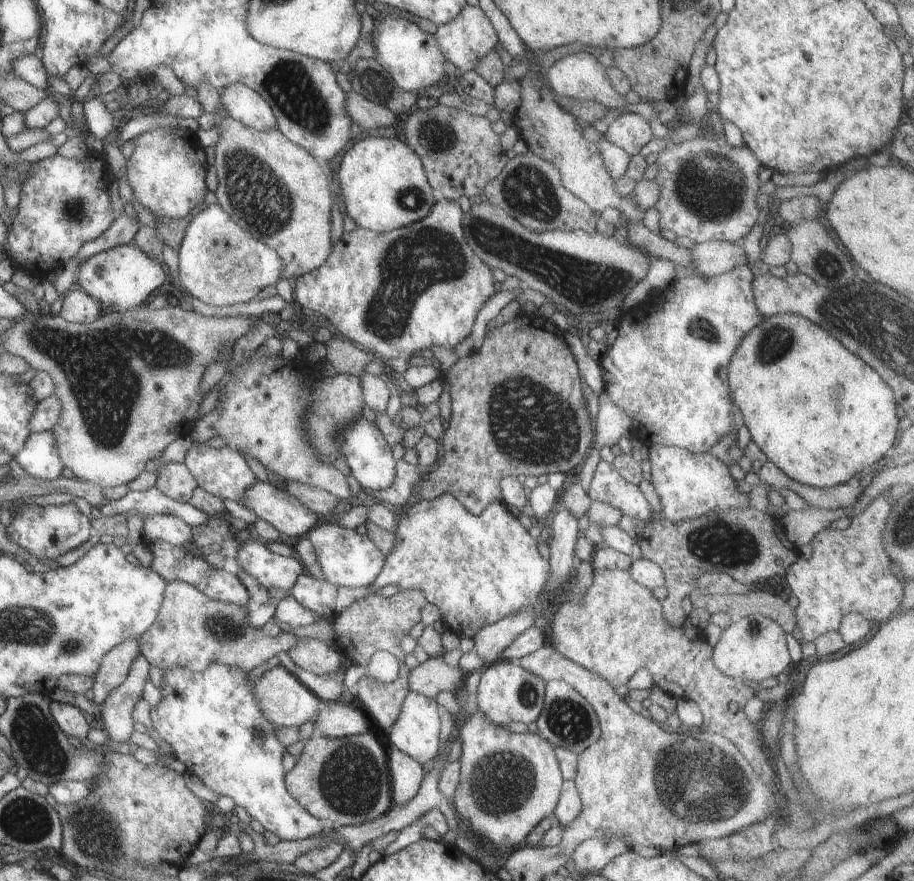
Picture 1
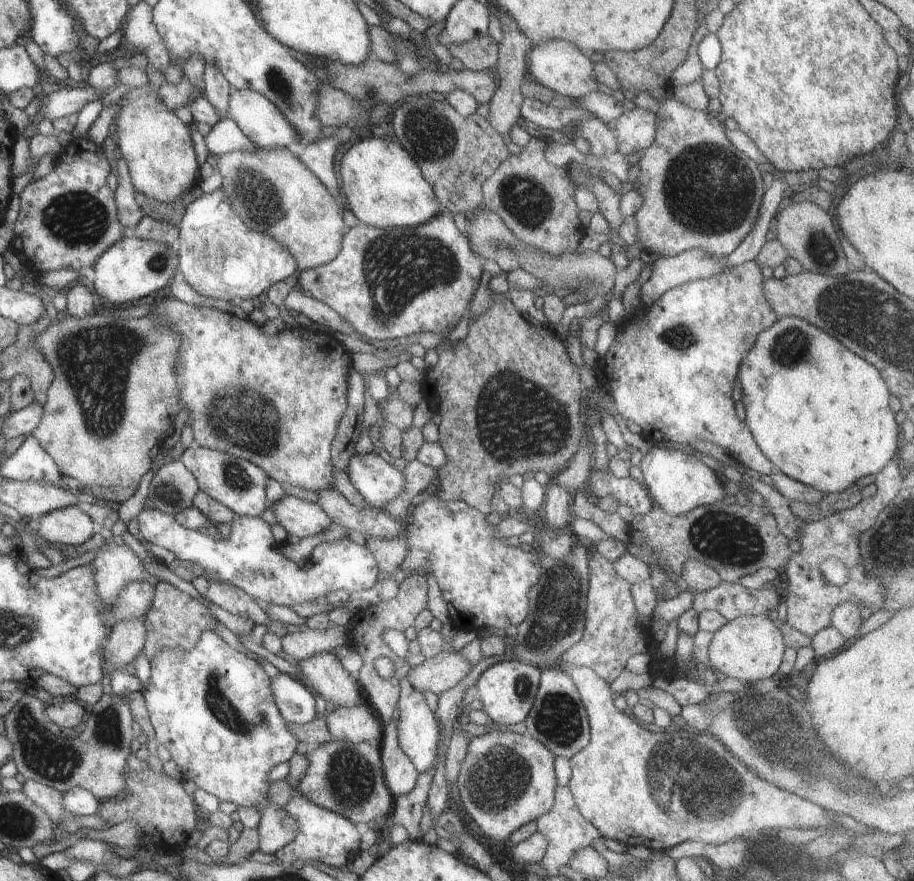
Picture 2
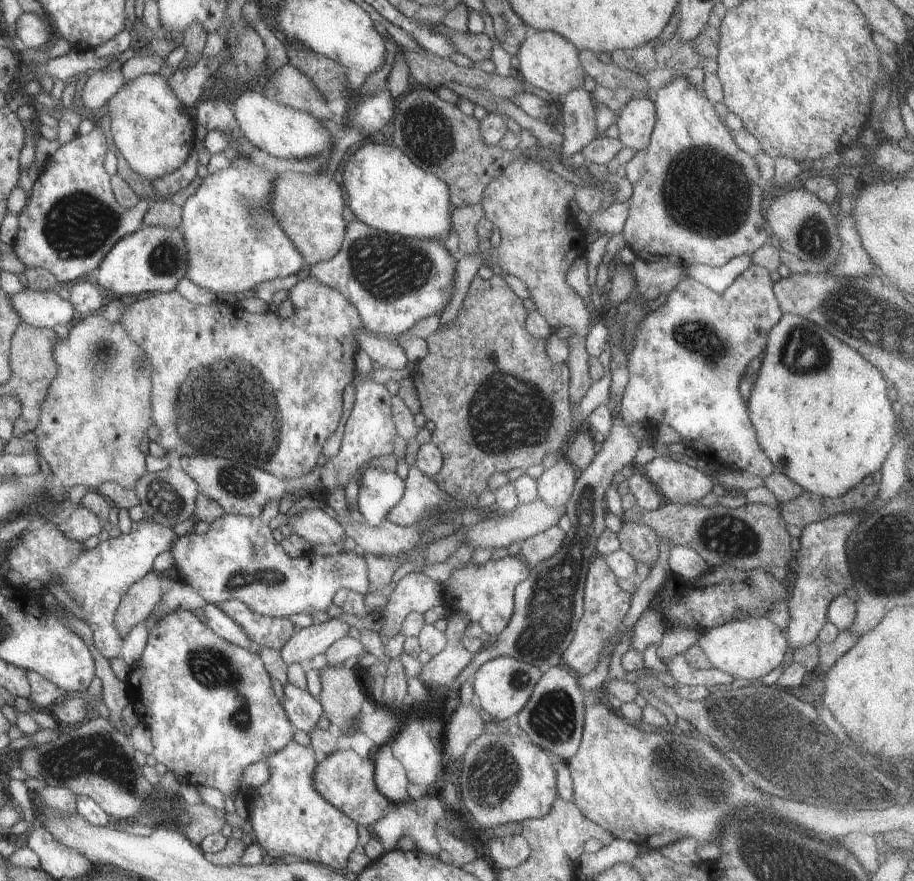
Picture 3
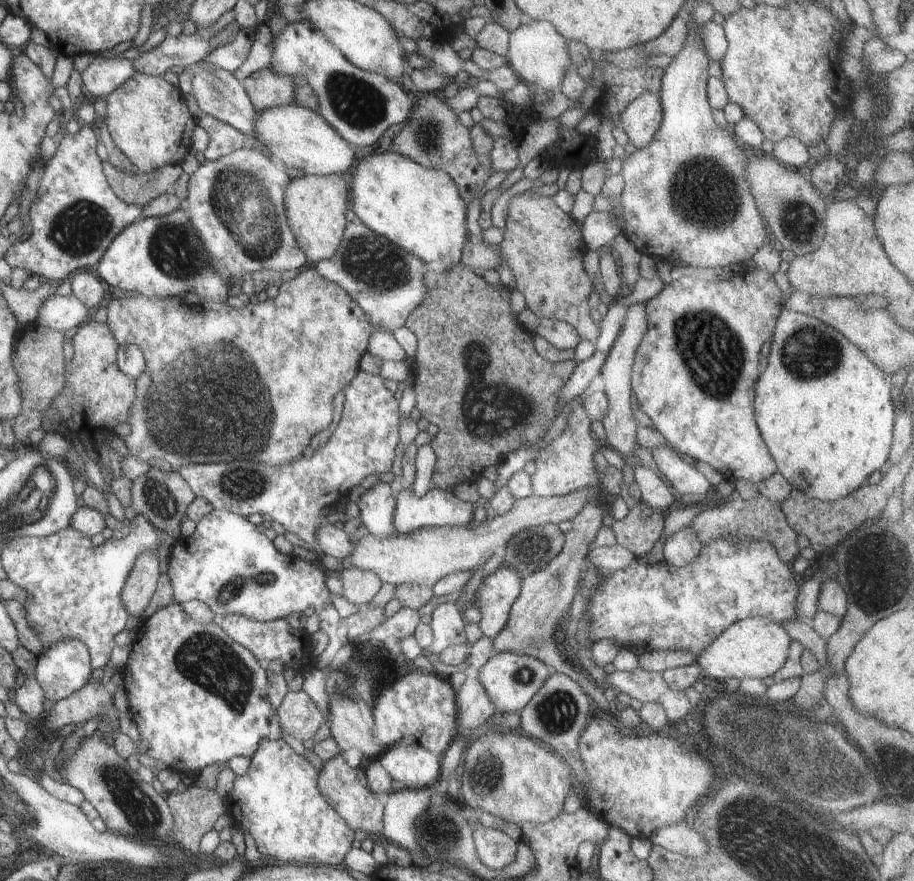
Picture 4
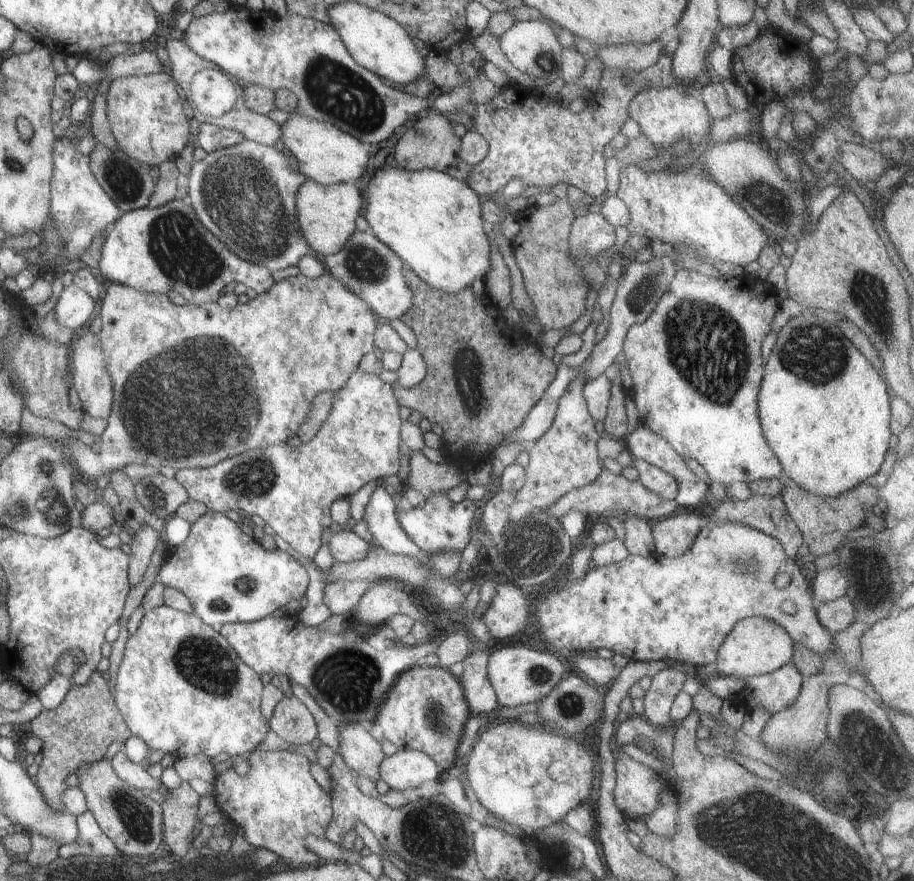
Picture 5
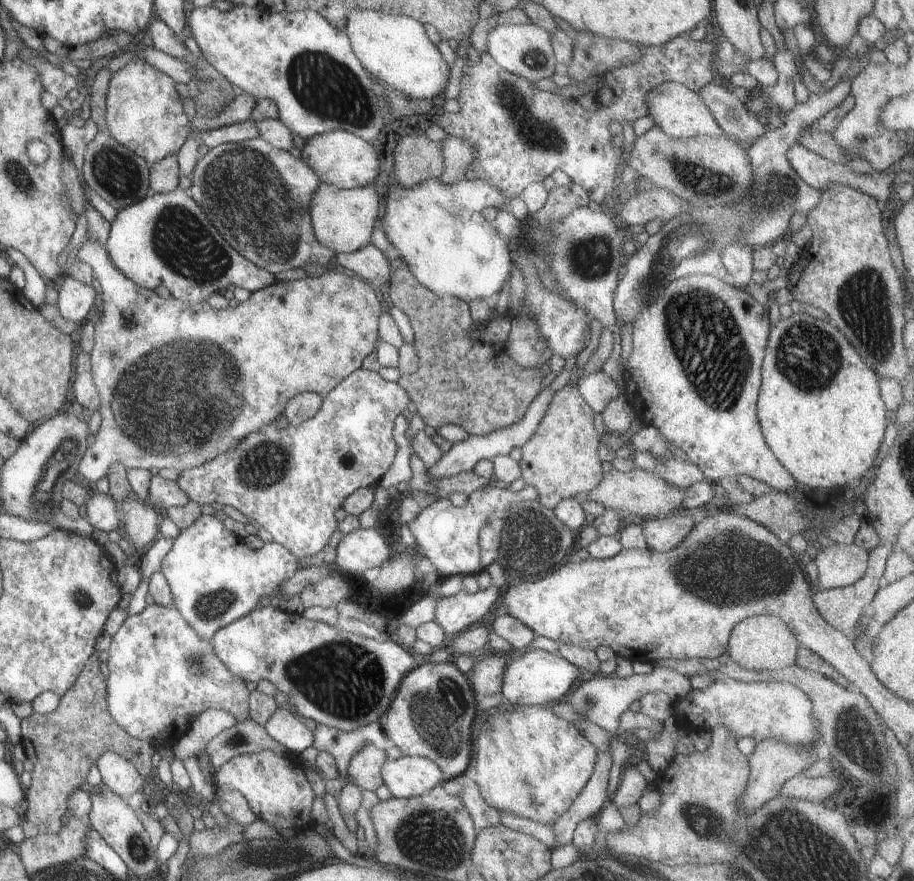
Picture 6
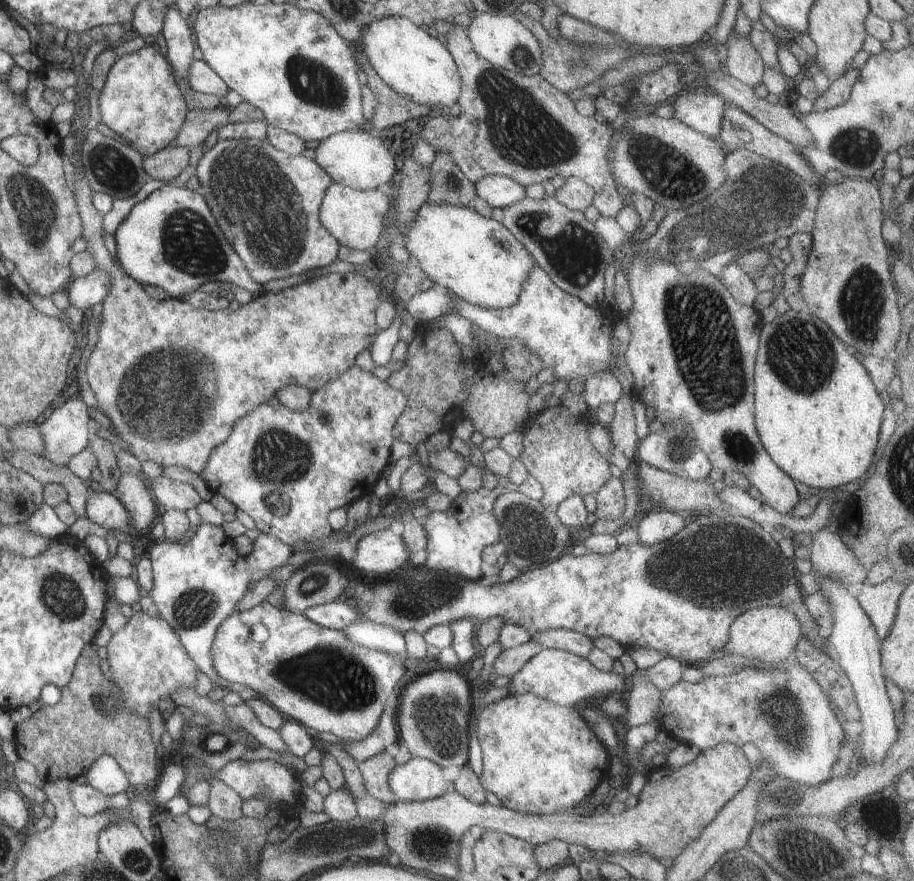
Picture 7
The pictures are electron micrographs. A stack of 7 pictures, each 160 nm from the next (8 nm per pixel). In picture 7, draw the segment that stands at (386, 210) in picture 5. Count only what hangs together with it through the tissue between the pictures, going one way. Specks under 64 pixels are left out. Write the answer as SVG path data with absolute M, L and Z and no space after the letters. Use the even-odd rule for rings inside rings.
M490 175L475 184L476 198L485 200L492 208L501 209L522 200L526 187L502 175ZM426 200L403 236L405 249L430 280L451 290L458 298L485 309L512 306L536 263L508 228L478 214L472 206Z

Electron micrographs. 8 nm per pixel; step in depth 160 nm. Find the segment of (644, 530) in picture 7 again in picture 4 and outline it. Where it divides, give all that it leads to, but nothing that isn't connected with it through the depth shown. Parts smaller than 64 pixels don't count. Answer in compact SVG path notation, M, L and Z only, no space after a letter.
M688 524L688 526L684 526L682 530L676 532L676 534L672 534L662 548L666 563L683 568L688 566L698 556L701 543L698 536L696 536L696 532Z

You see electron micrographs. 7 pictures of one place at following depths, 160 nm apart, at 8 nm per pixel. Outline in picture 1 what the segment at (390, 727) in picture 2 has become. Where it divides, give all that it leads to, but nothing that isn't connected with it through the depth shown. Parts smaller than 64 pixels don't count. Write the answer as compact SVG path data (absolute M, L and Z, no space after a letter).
M394 747L388 749L392 805L404 805L418 794L425 777L423 766Z

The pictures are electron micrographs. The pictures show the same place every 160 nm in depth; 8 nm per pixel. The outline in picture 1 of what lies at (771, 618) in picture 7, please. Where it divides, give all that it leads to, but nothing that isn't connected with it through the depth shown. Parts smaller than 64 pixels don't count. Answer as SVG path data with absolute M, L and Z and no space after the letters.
M764 615L742 617L729 628L722 630L720 638L714 644L713 661L723 675L748 684L760 683L771 676L782 674L793 658L787 645L788 634L771 618Z

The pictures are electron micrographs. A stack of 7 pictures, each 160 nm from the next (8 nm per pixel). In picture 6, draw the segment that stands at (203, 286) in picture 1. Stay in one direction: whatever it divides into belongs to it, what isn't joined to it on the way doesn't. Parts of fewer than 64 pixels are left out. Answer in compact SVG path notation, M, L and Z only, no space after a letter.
M258 136L253 139L248 139L242 142L226 143L218 145L213 149L209 149L207 154L200 157L196 166L194 167L191 177L190 196L198 202L205 214L210 218L210 222L213 223L214 228L225 238L225 241L236 248L242 256L250 259L255 265L266 269L275 274L297 268L304 268L307 264L316 263L322 265L325 268L333 266L336 254L333 250L325 247L318 239L314 236L314 231L311 225L311 218L309 213L310 201L312 200L313 194L320 184L321 180L318 175L310 168L302 159L295 158L287 150L274 148L269 142L266 142L262 137Z

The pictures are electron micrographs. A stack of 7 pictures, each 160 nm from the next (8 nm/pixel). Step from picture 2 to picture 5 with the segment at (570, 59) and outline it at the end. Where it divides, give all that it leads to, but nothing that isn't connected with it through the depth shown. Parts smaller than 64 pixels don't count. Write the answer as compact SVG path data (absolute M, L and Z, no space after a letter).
M544 20L523 21L515 23L504 34L500 34L498 38L502 53L506 55L508 61L521 73L526 73L532 78L542 78L548 83L552 83L556 79L560 79L561 59L563 47L558 42L556 34L552 32L552 28L544 22Z

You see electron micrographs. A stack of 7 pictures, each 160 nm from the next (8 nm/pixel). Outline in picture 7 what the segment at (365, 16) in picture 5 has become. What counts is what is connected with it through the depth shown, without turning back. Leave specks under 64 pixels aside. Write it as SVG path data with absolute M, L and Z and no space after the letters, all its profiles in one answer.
M394 15L373 20L362 30L355 46L362 46L378 76L399 95L430 107L450 107L457 102L461 78L451 52L409 18Z

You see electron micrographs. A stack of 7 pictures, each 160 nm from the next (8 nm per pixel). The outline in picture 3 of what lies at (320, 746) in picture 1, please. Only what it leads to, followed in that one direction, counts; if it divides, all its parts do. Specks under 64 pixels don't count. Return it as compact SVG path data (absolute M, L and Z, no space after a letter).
M353 749L339 750L317 764L314 770L314 788L331 806L349 816L356 825L369 829L383 818L389 803L374 784L374 762L370 758L361 758Z

